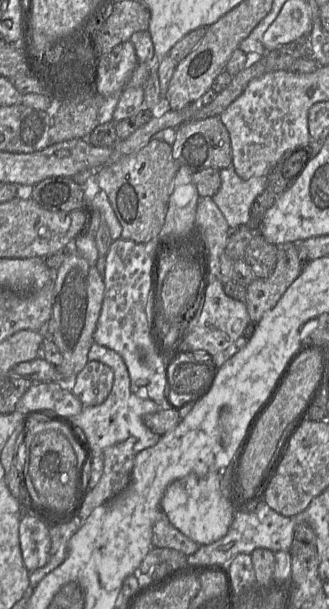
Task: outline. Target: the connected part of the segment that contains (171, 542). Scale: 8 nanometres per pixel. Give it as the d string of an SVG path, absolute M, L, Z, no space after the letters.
M162 510L153 526L152 544L154 547L178 550L186 556L194 554L201 547L175 528Z

